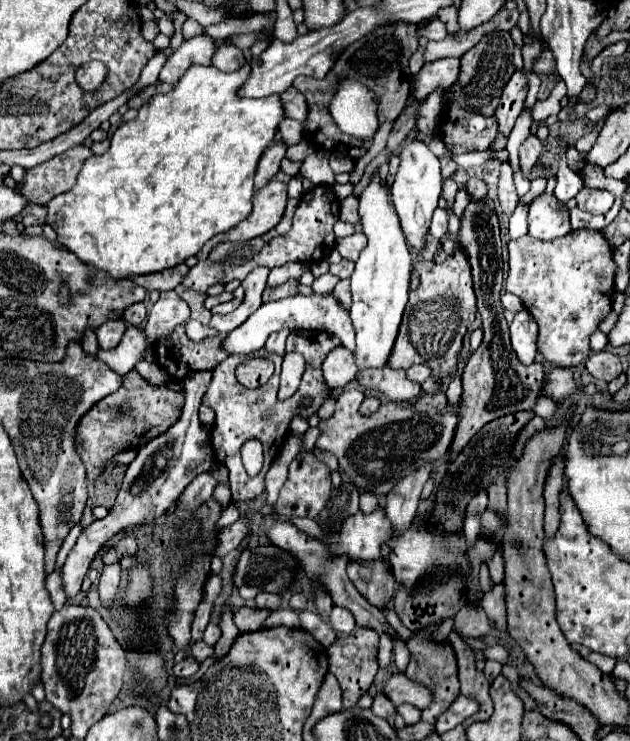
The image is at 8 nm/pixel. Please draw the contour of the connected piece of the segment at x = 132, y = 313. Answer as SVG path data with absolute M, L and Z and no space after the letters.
M136 302L134 306L128 306L124 310L124 316L122 318L124 318L124 322L128 322L132 326L142 324L144 318L146 318L146 306L144 306L144 302Z

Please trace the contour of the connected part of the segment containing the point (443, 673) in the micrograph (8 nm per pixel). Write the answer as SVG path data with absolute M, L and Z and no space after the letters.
M440 624L422 628L422 630L414 632L412 638L406 642L406 646L410 650L410 662L408 662L408 668L406 668L406 676L410 680L426 684L434 692L434 702L426 710L422 710L422 718L438 718L440 714L444 714L444 710L450 708L454 698L458 698L458 694L460 694L456 654L454 654L454 648L448 640L446 642L436 642L434 640L434 632L438 630L438 626Z

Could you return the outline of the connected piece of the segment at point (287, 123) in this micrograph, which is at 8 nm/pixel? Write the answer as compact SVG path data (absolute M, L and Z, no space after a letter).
M284 118L278 127L278 132L287 147L298 144L305 138L300 123L291 118Z

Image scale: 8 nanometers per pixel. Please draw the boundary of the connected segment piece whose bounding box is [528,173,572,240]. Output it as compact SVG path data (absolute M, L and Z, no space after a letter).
M551 173L547 179L546 196L536 200L528 212L528 234L536 240L554 240L572 232L568 208L552 198L557 177Z

